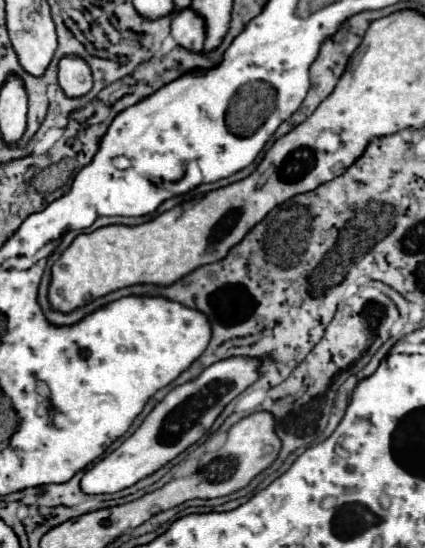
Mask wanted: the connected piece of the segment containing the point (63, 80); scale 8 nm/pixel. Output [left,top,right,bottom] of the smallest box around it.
[58,56,92,98]

